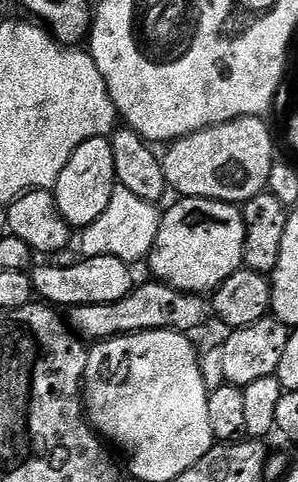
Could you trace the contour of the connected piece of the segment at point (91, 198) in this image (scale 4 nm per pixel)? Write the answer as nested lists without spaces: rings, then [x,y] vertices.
[[[98,135],[85,140],[81,145],[77,145],[73,157],[65,161],[65,169],[61,169],[61,177],[57,177],[53,188],[57,209],[61,209],[61,217],[65,217],[65,221],[71,224],[72,228],[87,228],[109,208],[116,184],[111,139]]]

